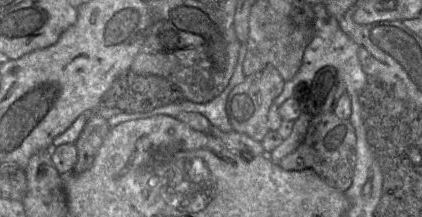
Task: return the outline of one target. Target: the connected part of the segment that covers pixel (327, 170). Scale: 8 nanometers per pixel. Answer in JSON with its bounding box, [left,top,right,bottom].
[276,111,357,193]

